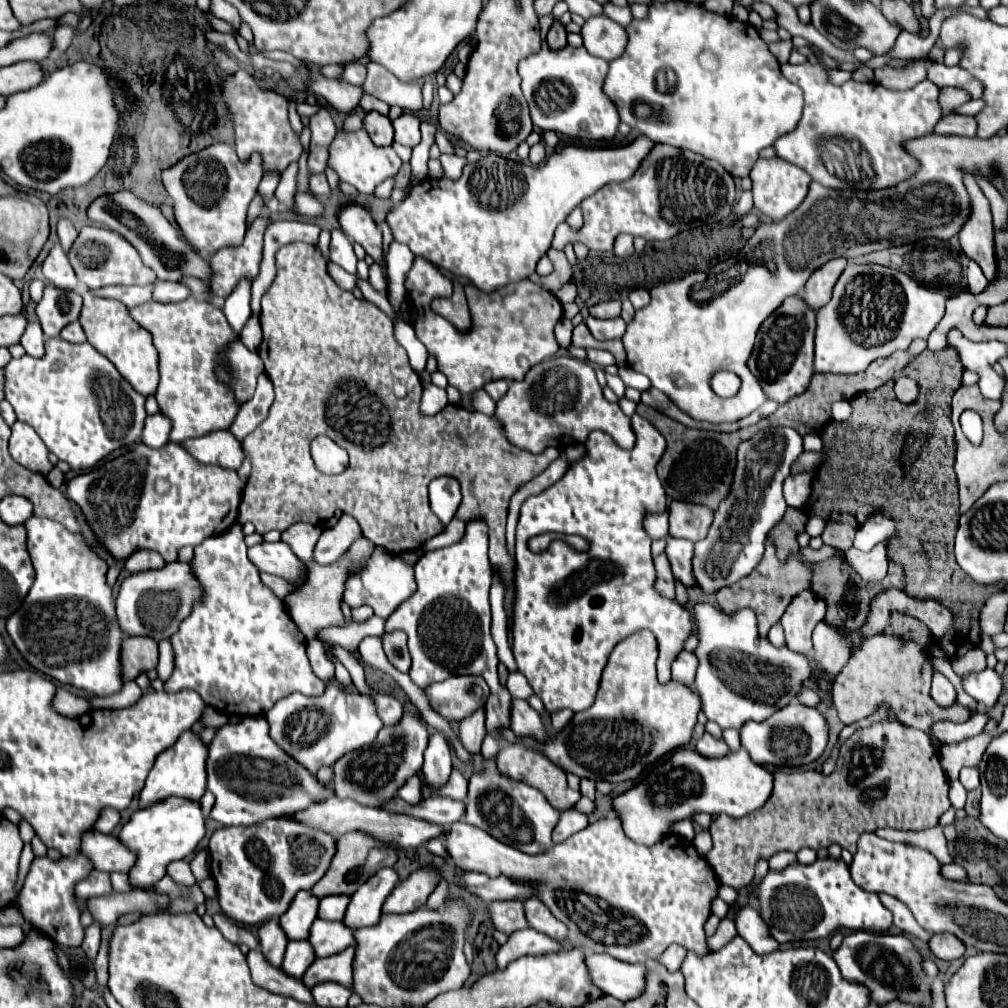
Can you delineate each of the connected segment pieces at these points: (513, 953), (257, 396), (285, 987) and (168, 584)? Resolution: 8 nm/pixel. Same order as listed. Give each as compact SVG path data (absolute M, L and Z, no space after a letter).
M526 928L514 932L509 936L509 940L499 948L495 960L497 968L505 970L511 962L515 962L521 956L527 954L543 954L543 952L557 952L557 950L569 950L573 948L573 942L553 942L549 936L543 936L542 933L536 932L532 928Z
M261 374L257 378L253 398L243 404L243 408L239 410L239 414L237 414L235 422L231 424L229 432L233 432L239 440L243 440L247 434L251 434L267 418L273 400L275 400L273 382L267 378L267 374Z
M251 950L247 954L247 962L249 962L249 970L251 970L251 978L253 984L257 984L259 988L265 988L269 992L275 994L285 994L285 996L293 996L299 1002L309 1002L313 1004L313 996L311 990L305 988L305 984L301 980L289 978L281 968L273 968L259 950Z
M167 562L161 570L131 574L121 582L117 596L119 628L127 636L151 636L155 642L161 642L177 632L177 626L189 616L197 598L201 598L201 586L185 562Z

